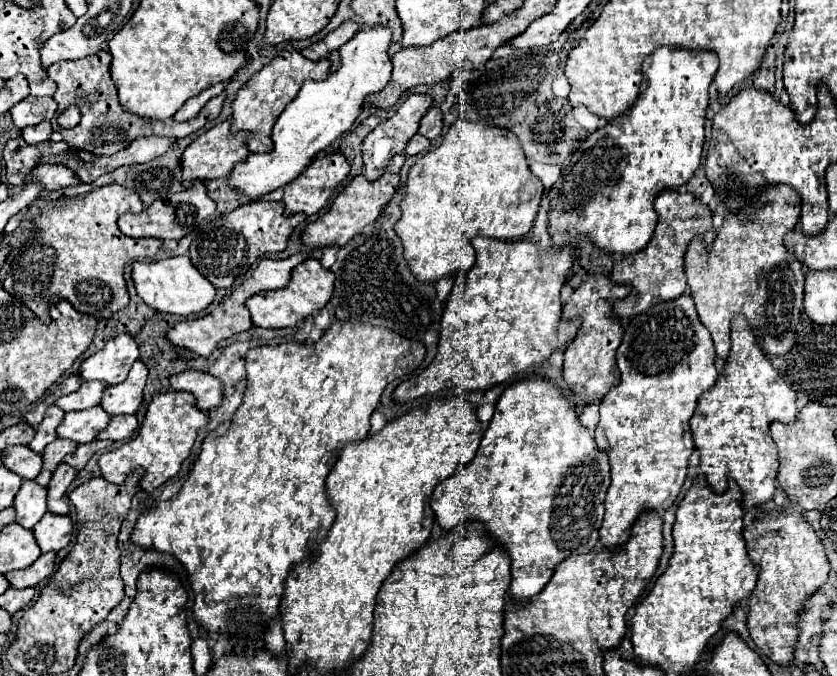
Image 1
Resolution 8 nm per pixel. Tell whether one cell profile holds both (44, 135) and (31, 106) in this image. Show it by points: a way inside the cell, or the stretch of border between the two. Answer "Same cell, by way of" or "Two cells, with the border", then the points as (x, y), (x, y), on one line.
Two cells, with the border (21, 130), (24, 129), (24, 127), (34, 126), (38, 123), (41, 123), (42, 121), (50, 120)

